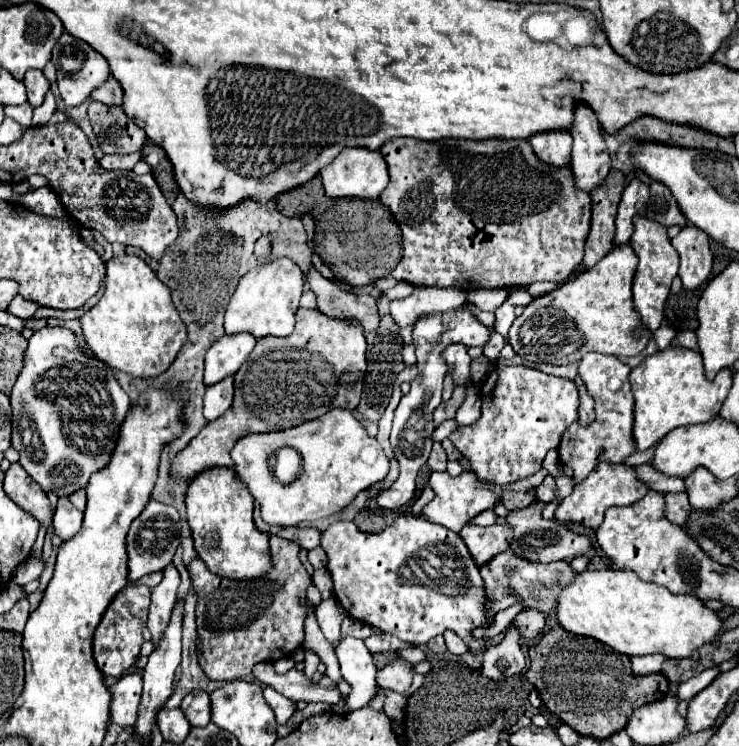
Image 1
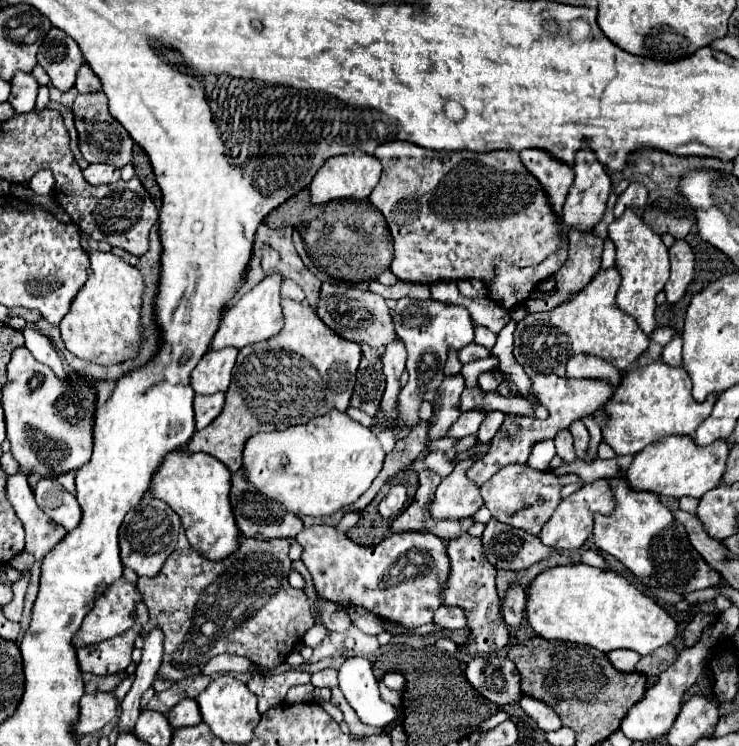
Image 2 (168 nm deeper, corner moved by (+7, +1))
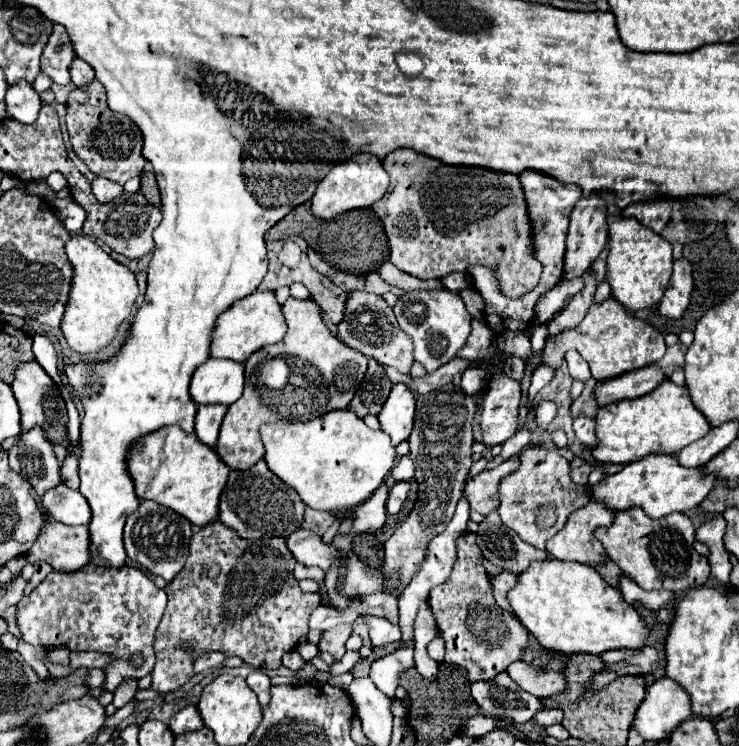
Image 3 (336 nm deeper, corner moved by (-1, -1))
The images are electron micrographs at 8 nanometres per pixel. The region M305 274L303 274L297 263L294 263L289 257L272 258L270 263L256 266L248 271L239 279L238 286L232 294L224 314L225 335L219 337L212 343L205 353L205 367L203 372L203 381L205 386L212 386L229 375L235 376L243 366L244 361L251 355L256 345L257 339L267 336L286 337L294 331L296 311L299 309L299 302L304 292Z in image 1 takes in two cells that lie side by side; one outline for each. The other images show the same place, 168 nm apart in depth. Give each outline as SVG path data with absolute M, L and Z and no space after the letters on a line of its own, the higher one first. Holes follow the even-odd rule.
M289 257L272 258L270 263L256 266L239 279L238 286L232 294L224 314L225 334L240 334L242 332L256 336L257 339L267 336L286 337L294 331L296 311L304 292L305 274L297 263Z
M244 332L225 334L216 339L205 353L203 372L205 386L212 386L229 375L235 376L251 355L256 342L256 336Z

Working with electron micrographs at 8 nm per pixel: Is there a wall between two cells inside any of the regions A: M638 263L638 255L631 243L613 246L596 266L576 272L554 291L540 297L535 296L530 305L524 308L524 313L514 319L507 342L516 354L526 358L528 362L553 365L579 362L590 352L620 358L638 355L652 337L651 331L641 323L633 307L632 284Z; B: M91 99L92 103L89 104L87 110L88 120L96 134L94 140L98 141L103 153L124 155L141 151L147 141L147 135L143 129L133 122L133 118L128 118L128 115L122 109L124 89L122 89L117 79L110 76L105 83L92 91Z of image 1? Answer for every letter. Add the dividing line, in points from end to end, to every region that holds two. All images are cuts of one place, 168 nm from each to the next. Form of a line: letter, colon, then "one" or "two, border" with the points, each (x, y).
A: one
B: two, border (92, 100), (94, 99), (110, 106), (120, 106)

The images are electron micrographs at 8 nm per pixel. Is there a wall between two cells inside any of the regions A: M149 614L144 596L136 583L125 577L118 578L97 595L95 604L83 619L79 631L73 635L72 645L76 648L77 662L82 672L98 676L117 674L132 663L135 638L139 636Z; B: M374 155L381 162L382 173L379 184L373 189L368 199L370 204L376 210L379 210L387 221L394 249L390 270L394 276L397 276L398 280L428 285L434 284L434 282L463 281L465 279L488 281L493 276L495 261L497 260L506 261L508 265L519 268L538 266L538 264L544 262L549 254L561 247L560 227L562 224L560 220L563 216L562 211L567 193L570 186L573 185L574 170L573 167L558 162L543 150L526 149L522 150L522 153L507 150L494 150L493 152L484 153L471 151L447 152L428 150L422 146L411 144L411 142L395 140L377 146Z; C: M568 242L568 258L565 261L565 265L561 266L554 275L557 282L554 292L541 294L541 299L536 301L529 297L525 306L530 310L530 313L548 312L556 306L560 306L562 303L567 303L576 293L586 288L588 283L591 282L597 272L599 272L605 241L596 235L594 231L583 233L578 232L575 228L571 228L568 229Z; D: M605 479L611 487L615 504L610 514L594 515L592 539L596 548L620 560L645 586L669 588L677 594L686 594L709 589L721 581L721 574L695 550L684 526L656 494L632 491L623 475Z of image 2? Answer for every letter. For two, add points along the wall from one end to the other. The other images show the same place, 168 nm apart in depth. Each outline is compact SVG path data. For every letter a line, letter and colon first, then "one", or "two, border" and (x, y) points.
A: two, border (143, 601), (135, 607), (134, 623), (127, 631), (100, 642), (79, 646), (76, 649)
B: two, border (520, 153), (520, 162), (539, 182), (540, 187), (547, 196), (553, 213), (559, 220)
C: one
D: one

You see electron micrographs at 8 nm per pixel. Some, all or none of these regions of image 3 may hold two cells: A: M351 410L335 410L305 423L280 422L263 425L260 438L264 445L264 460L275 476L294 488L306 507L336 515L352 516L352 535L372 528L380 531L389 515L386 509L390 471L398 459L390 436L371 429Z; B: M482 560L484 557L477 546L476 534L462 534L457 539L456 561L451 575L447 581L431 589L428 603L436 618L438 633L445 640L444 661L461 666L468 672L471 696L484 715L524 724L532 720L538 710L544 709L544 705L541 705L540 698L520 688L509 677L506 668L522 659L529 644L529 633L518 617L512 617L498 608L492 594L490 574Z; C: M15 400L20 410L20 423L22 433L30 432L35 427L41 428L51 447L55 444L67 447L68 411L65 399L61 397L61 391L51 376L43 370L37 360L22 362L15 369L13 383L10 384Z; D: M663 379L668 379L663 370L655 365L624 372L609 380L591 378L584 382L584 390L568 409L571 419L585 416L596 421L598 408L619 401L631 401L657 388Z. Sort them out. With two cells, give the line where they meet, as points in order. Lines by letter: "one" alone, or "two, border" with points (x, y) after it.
A: two, border (386, 482), (368, 498), (359, 503), (351, 514)
B: two, border (505, 669), (497, 672), (490, 679), (476, 679), (471, 683)
C: one
D: two, border (598, 381), (592, 389), (592, 398), (600, 406)

